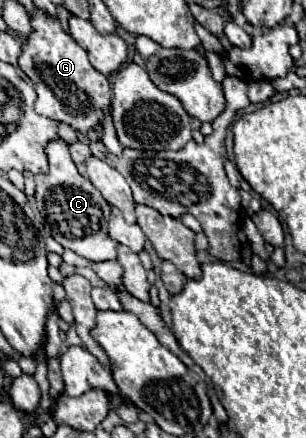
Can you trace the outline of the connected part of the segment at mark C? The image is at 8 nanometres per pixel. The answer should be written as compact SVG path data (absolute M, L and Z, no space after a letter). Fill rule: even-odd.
M52 140L46 146L46 154L50 160L48 174L36 176L36 208L52 226L52 236L64 248L74 250L76 254L84 256L90 262L104 262L116 260L114 240L108 236L108 218L110 218L110 204L102 198L102 194L84 178L78 168L74 166L68 144L64 140Z

